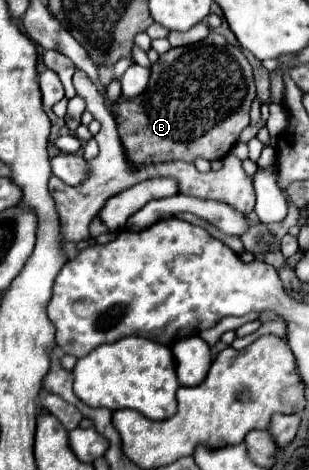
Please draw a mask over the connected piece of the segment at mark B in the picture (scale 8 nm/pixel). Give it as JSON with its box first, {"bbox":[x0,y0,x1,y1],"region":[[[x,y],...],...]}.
{"bbox":[117,32,255,164],"region":[[[211,32],[209,38],[181,48],[171,48],[171,52],[161,54],[151,68],[151,78],[147,90],[137,96],[137,100],[119,100],[117,106],[117,124],[121,142],[127,150],[127,156],[135,164],[151,162],[169,162],[183,160],[195,162],[195,158],[205,160],[223,160],[231,148],[237,144],[241,130],[249,124],[249,108],[255,98],[255,80],[247,58],[239,48],[231,46],[221,34]]]}

